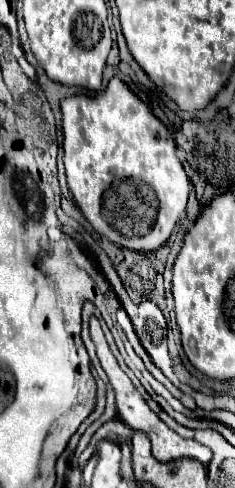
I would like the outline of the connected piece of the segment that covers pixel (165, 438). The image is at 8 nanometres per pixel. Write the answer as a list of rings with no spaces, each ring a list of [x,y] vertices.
[[[91,316],[91,338],[93,338],[93,344],[97,348],[97,356],[101,360],[101,366],[103,370],[107,372],[109,376],[109,382],[113,384],[115,388],[115,396],[117,396],[117,410],[119,410],[119,416],[121,420],[131,426],[133,430],[141,430],[149,436],[151,440],[151,450],[153,450],[153,456],[159,460],[159,462],[169,462],[169,460],[175,460],[175,458],[193,458],[197,462],[201,462],[203,466],[207,466],[211,462],[211,450],[195,440],[187,440],[187,438],[181,438],[177,432],[173,432],[171,428],[167,428],[167,424],[149,408],[149,404],[145,402],[145,398],[137,392],[137,388],[133,386],[133,382],[129,380],[129,376],[121,370],[121,366],[117,364],[107,340],[105,340],[105,334],[99,326],[99,320],[95,316]]]

